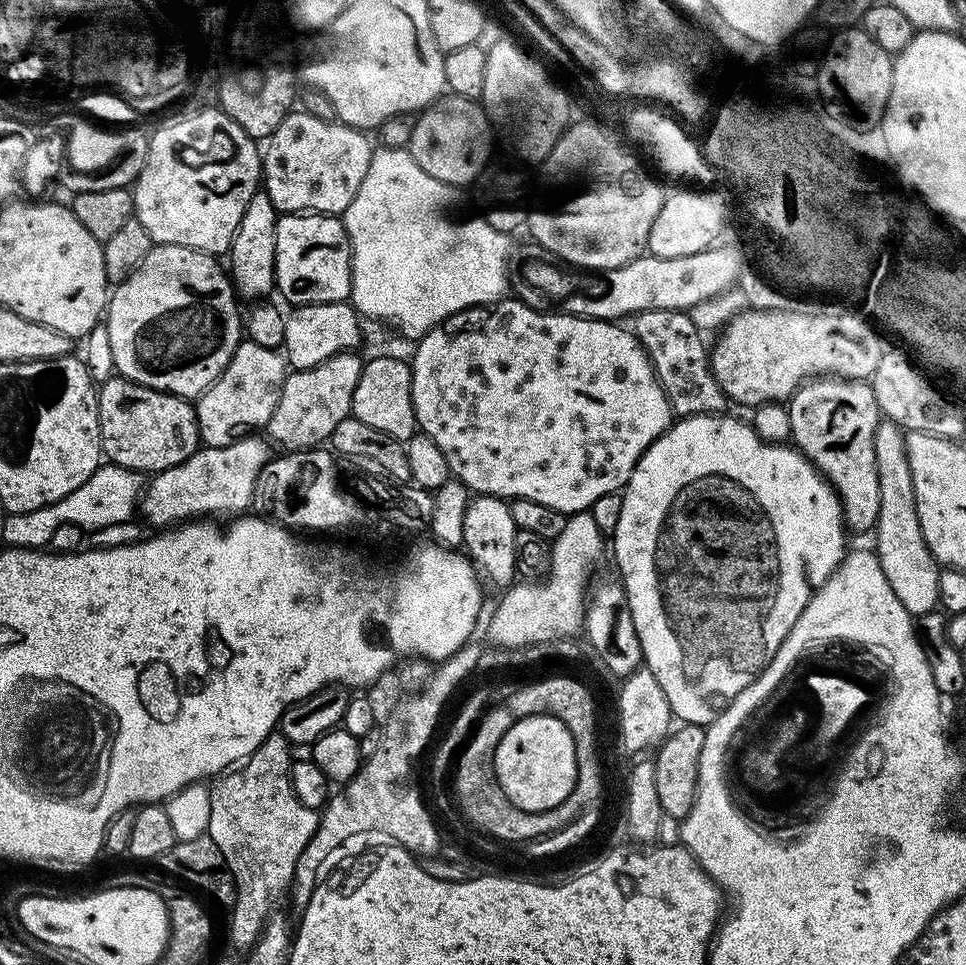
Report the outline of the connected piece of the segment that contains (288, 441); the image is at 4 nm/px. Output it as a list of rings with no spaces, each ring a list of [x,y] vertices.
[[[355,351],[340,352],[336,356],[326,358],[313,368],[297,368],[289,371],[284,377],[282,394],[278,398],[278,406],[274,406],[274,414],[270,414],[270,422],[266,425],[266,436],[273,445],[279,446],[288,452],[302,452],[311,450],[325,442],[331,441],[334,426],[342,422],[347,416],[352,415],[354,390],[358,390],[358,378],[362,374],[365,361],[356,357]]]

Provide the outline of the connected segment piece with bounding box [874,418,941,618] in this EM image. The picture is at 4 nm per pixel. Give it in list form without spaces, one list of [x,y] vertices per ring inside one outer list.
[[[887,418],[881,419],[874,434],[874,462],[878,466],[878,491],[882,493],[882,506],[878,510],[878,522],[874,529],[874,551],[880,560],[882,574],[886,574],[886,582],[890,582],[898,602],[906,606],[912,617],[919,618],[928,612],[937,611],[940,602],[938,574],[941,565],[930,554],[926,538],[922,538],[905,429]]]

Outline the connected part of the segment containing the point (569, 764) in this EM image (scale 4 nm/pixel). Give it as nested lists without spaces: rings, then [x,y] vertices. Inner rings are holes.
[[[524,714],[506,730],[494,757],[494,777],[505,794],[524,811],[548,811],[558,806],[579,778],[576,737],[553,716]]]

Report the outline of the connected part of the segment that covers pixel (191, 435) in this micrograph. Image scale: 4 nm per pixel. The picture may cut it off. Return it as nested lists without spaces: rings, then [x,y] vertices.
[[[117,374],[99,385],[96,401],[100,450],[111,463],[141,474],[155,474],[186,462],[201,447],[196,409],[183,396],[159,392]]]

